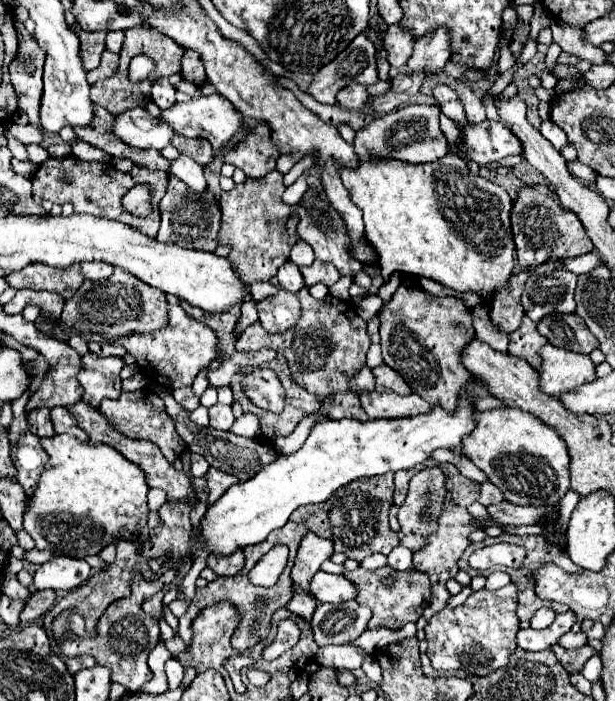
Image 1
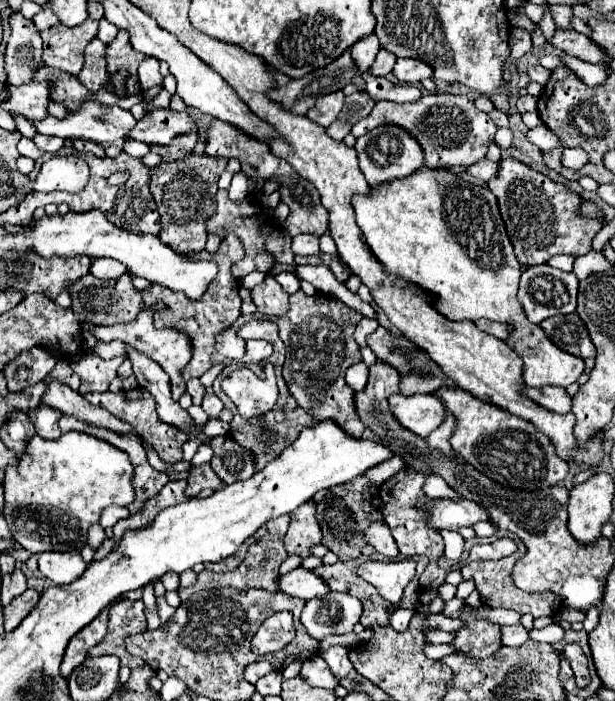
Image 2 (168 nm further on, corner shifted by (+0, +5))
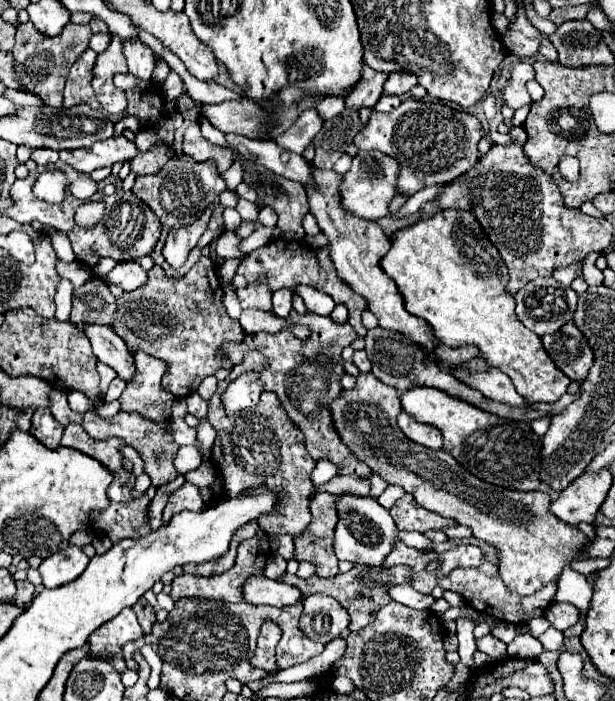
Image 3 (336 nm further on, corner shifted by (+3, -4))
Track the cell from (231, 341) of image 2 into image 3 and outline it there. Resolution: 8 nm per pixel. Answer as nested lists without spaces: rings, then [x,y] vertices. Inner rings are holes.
[[[293,309],[286,321],[288,326],[292,323],[308,325],[312,335],[306,341],[296,339],[290,333],[290,329],[284,329],[284,331],[275,334],[258,333],[258,335],[246,335],[241,343],[227,342],[224,345],[226,355],[230,357],[230,361],[234,365],[238,365],[238,363],[244,361],[246,351],[250,351],[250,349],[260,351],[268,360],[268,362],[264,362],[266,375],[262,375],[262,383],[260,385],[278,395],[278,399],[282,401],[288,417],[304,433],[304,437],[306,437],[304,443],[306,443],[306,449],[310,451],[310,457],[314,461],[330,459],[334,465],[340,467],[340,475],[358,475],[362,479],[370,479],[372,471],[350,453],[350,449],[340,441],[340,437],[334,431],[332,421],[330,421],[330,403],[342,391],[338,379],[344,375],[344,369],[338,367],[338,359],[340,359],[342,349],[346,345],[352,345],[352,341],[356,339],[356,333],[352,331],[352,327],[348,323],[338,325],[332,319],[320,317],[316,313],[298,315]]]

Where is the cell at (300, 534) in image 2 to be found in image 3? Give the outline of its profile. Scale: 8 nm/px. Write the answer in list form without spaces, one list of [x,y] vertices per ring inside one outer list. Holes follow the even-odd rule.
[[[248,351],[246,361],[242,365],[236,365],[228,375],[228,379],[218,383],[216,393],[208,401],[206,419],[216,429],[216,441],[212,447],[212,465],[216,467],[228,497],[238,497],[246,489],[254,489],[258,485],[266,485],[272,491],[286,491],[286,499],[278,503],[278,511],[270,511],[270,515],[262,515],[258,525],[268,535],[278,535],[278,533],[300,535],[310,523],[308,495],[314,487],[310,481],[310,473],[316,465],[304,447],[302,431],[290,421],[280,399],[270,391],[264,391],[260,395],[260,403],[254,409],[254,419],[236,419],[234,415],[226,415],[222,407],[222,391],[228,387],[228,383],[236,379],[240,373],[244,373],[246,369],[260,369],[260,363],[262,357],[256,351]]]

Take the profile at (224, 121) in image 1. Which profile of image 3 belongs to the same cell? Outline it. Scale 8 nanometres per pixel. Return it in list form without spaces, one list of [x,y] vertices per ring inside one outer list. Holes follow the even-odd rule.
[[[120,135],[110,137],[106,141],[98,141],[86,149],[62,151],[62,161],[80,173],[92,173],[98,167],[108,167],[114,165],[116,161],[130,161],[136,155],[138,155],[136,145],[128,141],[124,135]]]

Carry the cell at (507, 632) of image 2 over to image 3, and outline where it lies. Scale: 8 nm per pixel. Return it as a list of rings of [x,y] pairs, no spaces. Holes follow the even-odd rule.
[[[486,635],[486,637],[480,637],[476,639],[476,649],[490,655],[494,661],[504,661],[508,655],[506,655],[506,645],[498,639],[494,639],[492,635]]]

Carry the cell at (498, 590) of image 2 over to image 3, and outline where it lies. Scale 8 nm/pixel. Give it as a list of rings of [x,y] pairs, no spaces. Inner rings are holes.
[[[462,537],[462,539],[448,539],[446,543],[450,545],[458,545],[458,543],[470,543],[470,545],[478,545],[482,551],[484,551],[484,561],[482,565],[478,567],[458,567],[458,569],[452,569],[448,575],[442,575],[438,579],[438,585],[442,589],[450,589],[450,591],[456,591],[460,593],[466,603],[470,607],[474,607],[476,611],[480,613],[488,613],[488,615],[494,615],[502,621],[508,621],[508,623],[516,623],[516,625],[524,625],[528,623],[532,617],[540,617],[544,615],[544,611],[548,609],[550,601],[552,601],[556,591],[557,582],[551,582],[544,586],[539,591],[535,592],[531,596],[520,597],[520,595],[514,595],[506,585],[504,581],[500,579],[498,575],[498,551],[492,549],[488,543],[480,543],[480,540],[475,537]]]

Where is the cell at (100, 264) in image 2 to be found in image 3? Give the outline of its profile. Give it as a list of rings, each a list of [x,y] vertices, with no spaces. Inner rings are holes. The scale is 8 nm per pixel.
[[[126,261],[126,263],[118,263],[110,273],[108,279],[116,285],[120,285],[124,291],[134,291],[138,287],[142,287],[148,281],[148,273],[134,261]]]

